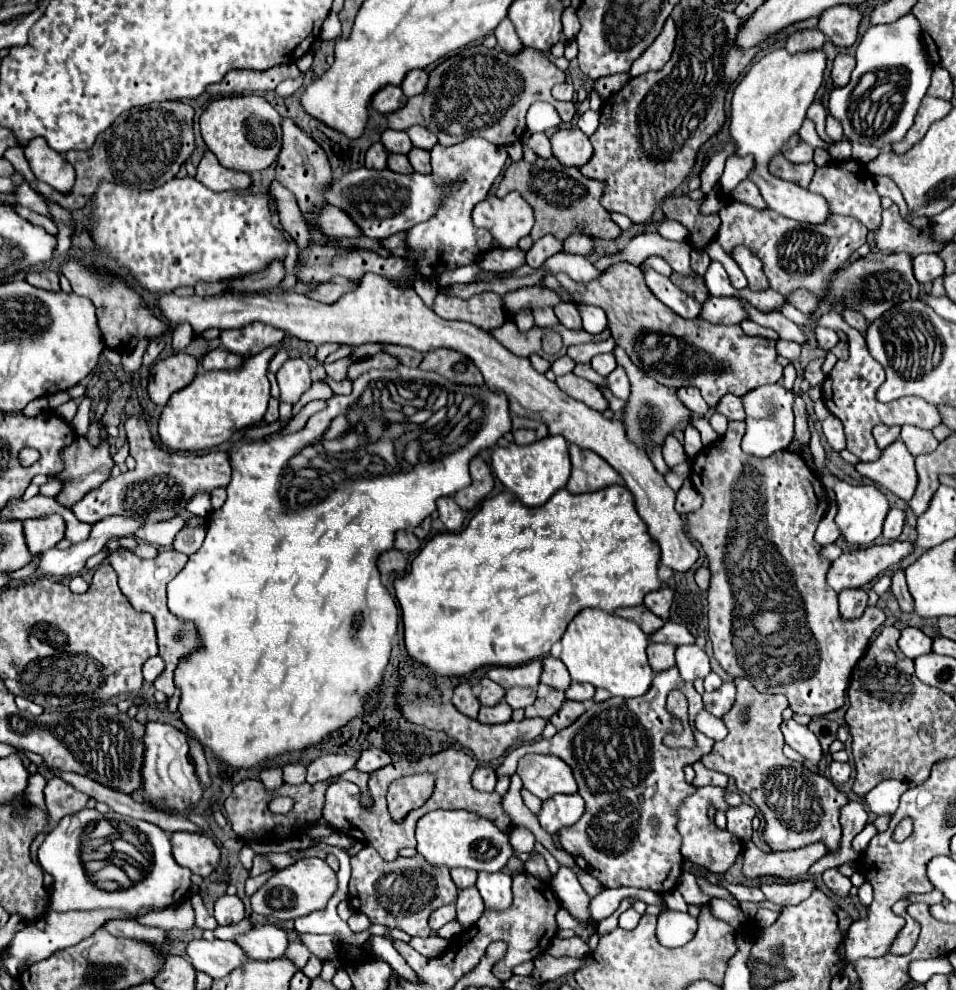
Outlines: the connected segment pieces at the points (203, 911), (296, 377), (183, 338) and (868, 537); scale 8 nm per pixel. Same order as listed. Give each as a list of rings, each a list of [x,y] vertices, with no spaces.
[[[193,894],[193,896],[191,896],[191,904],[193,904],[193,908],[195,908],[197,926],[199,926],[201,930],[213,930],[213,926],[217,926],[217,920],[207,912],[207,908],[205,908],[205,904],[203,904],[203,900],[201,900],[199,894]]]
[[[291,358],[277,372],[277,382],[281,388],[281,402],[295,404],[299,396],[311,386],[309,366],[301,358]]]
[[[179,324],[173,330],[173,348],[183,350],[185,346],[189,346],[189,342],[193,340],[193,328],[189,328],[189,324]]]
[[[873,484],[857,488],[859,492],[835,492],[839,506],[835,522],[849,544],[865,546],[881,534],[889,502],[887,496]]]

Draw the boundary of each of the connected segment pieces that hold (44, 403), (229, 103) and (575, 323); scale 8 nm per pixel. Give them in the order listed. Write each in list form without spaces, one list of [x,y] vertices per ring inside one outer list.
[[[43,396],[31,401],[22,411],[23,415],[28,417],[35,417],[41,412],[46,412],[48,410],[48,397]]]
[[[225,96],[213,100],[199,120],[201,136],[221,166],[239,172],[259,172],[269,168],[281,152],[281,116],[263,96]]]
[[[559,302],[557,306],[555,306],[555,316],[559,318],[559,322],[563,324],[563,326],[567,326],[567,328],[571,328],[571,330],[581,330],[581,316],[579,316],[579,312],[577,312],[577,308],[573,306],[573,304],[569,304],[569,302]]]

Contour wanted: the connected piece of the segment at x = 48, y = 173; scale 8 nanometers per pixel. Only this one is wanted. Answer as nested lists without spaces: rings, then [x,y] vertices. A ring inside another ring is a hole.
[[[43,138],[31,140],[23,150],[37,180],[49,184],[61,194],[71,192],[75,184],[73,166],[59,152],[53,152]]]

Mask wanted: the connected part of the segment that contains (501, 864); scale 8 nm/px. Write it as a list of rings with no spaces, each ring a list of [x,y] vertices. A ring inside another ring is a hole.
[[[433,810],[425,814],[417,822],[417,852],[435,866],[463,866],[477,872],[499,872],[507,866],[509,858],[515,856],[509,836],[501,832],[489,818],[483,818],[469,810]]]

